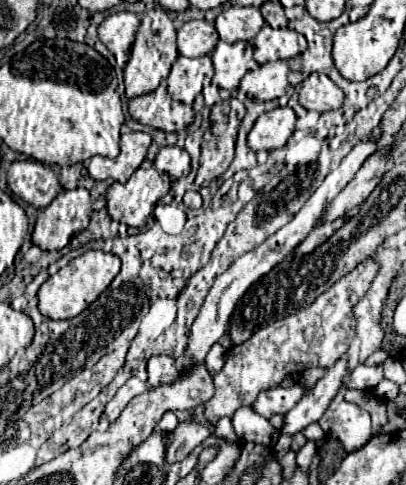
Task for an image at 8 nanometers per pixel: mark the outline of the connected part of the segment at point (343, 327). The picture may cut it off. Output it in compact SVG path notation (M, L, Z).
M372 259L362 261L354 271L338 279L330 289L326 289L312 305L300 309L294 315L274 321L272 325L256 331L248 341L234 345L226 353L224 367L214 375L216 393L206 403L208 423L216 423L220 417L232 417L234 411L242 405L252 405L260 391L268 391L280 385L292 367L332 367L342 355L348 353L348 347L356 335L352 305L364 295L364 289L372 283L378 273L378 265Z

